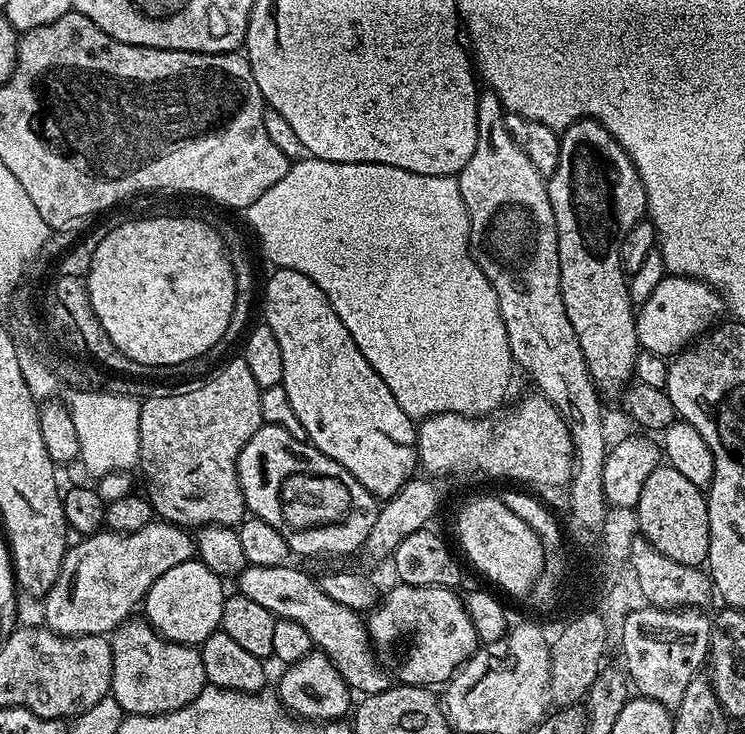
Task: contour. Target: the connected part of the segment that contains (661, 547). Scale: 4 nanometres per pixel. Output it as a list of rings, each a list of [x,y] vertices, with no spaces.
[[[661,466],[646,478],[636,507],[639,535],[648,540],[666,558],[682,562],[682,566],[699,568],[707,565],[710,550],[710,522],[707,495],[694,482],[678,474],[678,470]]]

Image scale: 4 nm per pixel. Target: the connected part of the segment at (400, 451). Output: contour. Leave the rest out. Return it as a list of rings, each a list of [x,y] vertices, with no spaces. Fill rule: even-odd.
[[[276,268],[273,276],[264,284],[263,323],[274,330],[278,346],[282,349],[282,378],[286,394],[290,394],[290,406],[298,414],[306,430],[308,440],[319,452],[326,454],[338,466],[350,470],[362,486],[377,498],[393,496],[402,485],[413,479],[418,468],[416,454],[417,425],[398,406],[390,386],[378,378],[374,366],[366,362],[362,350],[350,338],[350,330],[342,326],[342,318],[334,314],[334,306],[326,298],[324,291],[306,274],[298,274],[293,268]]]

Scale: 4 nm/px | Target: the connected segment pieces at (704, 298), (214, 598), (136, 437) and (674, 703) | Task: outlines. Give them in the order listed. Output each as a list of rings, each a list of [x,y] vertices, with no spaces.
[[[668,274],[664,277],[664,283],[654,290],[654,294],[650,294],[646,303],[639,305],[636,337],[640,339],[641,348],[672,358],[705,335],[717,323],[716,315],[720,311],[723,313],[725,308],[720,293],[711,284],[695,278]]]
[[[198,558],[170,566],[170,570],[166,570],[166,574],[162,574],[162,578],[158,578],[144,595],[143,619],[173,644],[199,646],[220,628],[220,611],[226,599],[224,584],[221,576],[214,574],[214,570]]]
[[[105,390],[102,392],[72,392],[70,398],[72,401],[67,401],[66,407],[69,414],[73,418],[74,430],[78,436],[78,442],[80,443],[80,457],[79,459],[84,462],[85,466],[93,472],[96,478],[101,478],[108,472],[128,472],[135,469],[140,462],[140,435],[138,434],[138,422],[140,421],[140,405],[139,399],[135,400],[132,396],[115,396],[111,390]]]
[[[651,606],[629,614],[624,622],[620,650],[622,650],[628,670],[626,671],[627,677],[632,684],[634,682],[639,695],[650,697],[664,704],[671,712],[679,708],[686,687],[705,665],[708,649],[711,647],[712,622],[704,614],[699,609],[667,609]]]

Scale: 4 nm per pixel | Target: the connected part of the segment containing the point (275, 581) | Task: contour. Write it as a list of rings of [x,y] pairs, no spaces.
[[[291,563],[278,566],[249,564],[238,578],[239,595],[254,598],[266,606],[266,610],[270,610],[273,616],[293,620],[304,627],[313,645],[328,655],[330,662],[334,662],[338,674],[342,674],[353,693],[373,696],[390,687],[389,673],[376,659],[376,650],[368,637],[368,626],[361,613],[334,602],[334,598],[322,594],[315,579],[311,580],[306,573],[292,567]]]

